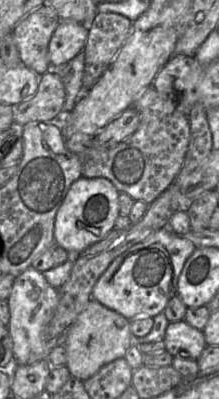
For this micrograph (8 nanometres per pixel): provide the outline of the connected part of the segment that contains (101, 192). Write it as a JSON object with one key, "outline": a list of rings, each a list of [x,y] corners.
{"outline":[[[80,177],[74,181],[55,216],[54,242],[71,257],[75,257],[103,240],[114,229],[115,221],[119,217],[119,193],[106,178]]]}

